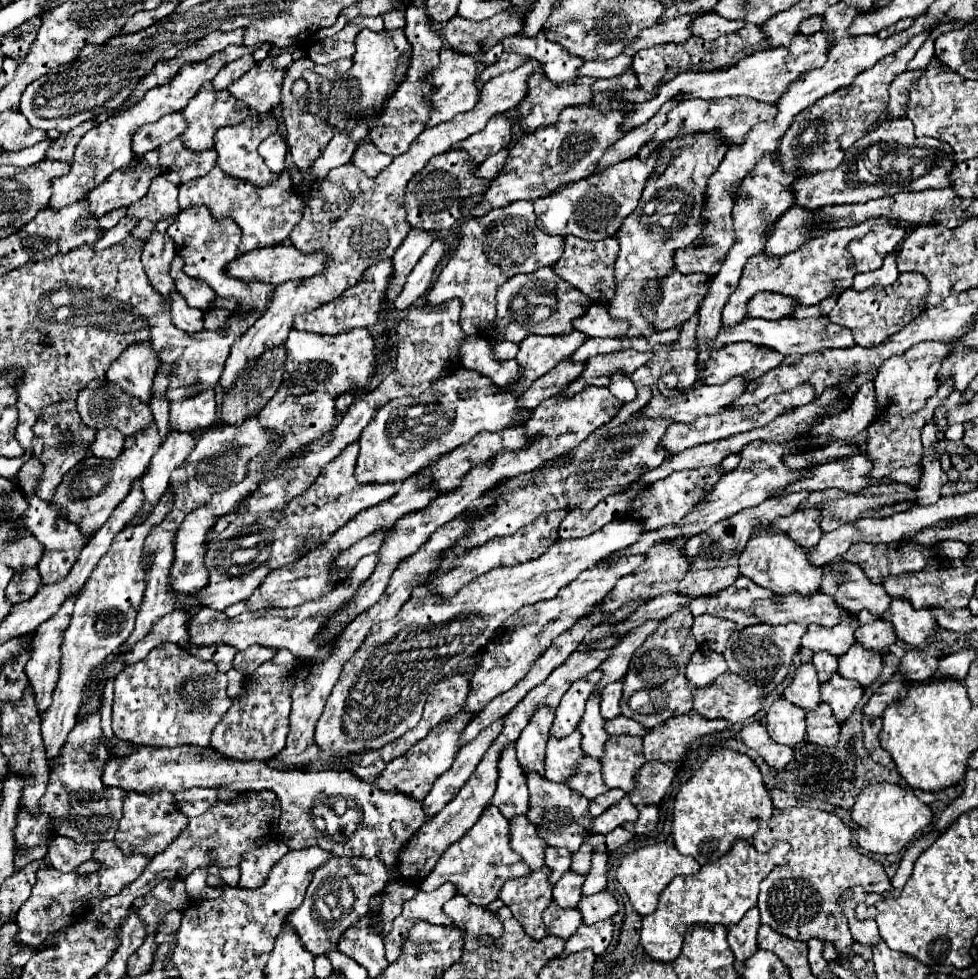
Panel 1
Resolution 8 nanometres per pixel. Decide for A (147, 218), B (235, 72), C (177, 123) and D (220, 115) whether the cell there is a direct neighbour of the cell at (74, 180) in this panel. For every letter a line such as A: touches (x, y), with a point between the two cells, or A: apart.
A: apart
B: touches (229, 63)
C: touches (145, 125)
D: touches (196, 93)

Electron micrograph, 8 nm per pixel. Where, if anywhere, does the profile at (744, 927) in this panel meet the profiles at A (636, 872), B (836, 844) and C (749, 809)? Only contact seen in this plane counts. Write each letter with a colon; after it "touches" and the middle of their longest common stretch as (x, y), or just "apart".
A: apart
B: touches (758, 915)
C: apart

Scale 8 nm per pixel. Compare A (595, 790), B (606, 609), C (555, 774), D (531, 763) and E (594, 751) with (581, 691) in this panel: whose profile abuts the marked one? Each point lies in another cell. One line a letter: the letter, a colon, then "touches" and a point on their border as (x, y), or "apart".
A: apart
B: apart
C: touches (564, 736)
D: touches (551, 724)
E: touches (583, 711)

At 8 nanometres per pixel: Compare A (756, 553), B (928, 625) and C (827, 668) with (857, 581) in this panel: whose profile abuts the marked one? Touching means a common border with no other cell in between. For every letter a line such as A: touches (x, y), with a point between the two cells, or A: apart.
A: touches (822, 580)
B: touches (888, 608)
C: apart

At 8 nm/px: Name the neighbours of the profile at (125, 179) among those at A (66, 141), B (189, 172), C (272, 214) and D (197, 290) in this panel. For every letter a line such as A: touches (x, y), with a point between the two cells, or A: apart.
A: apart
B: touches (158, 162)
C: apart
D: apart

